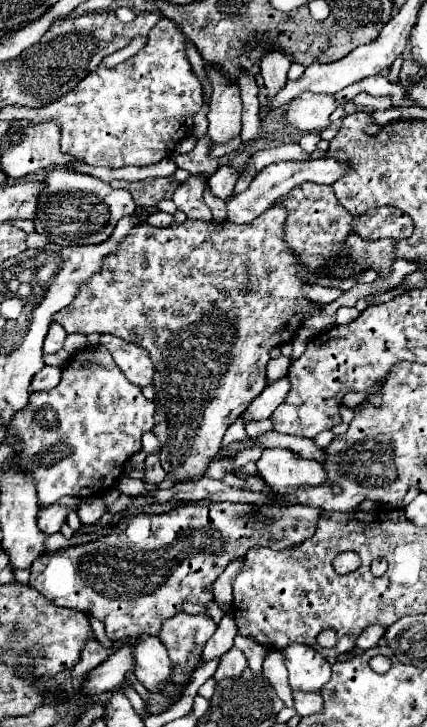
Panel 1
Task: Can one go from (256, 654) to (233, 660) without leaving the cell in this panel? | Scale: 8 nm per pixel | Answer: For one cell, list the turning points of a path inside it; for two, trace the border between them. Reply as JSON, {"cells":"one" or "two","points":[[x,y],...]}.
{"cells":"two","points":[[234,647],[241,649],[245,653],[245,656],[247,656],[247,660],[249,661],[249,667]]}

